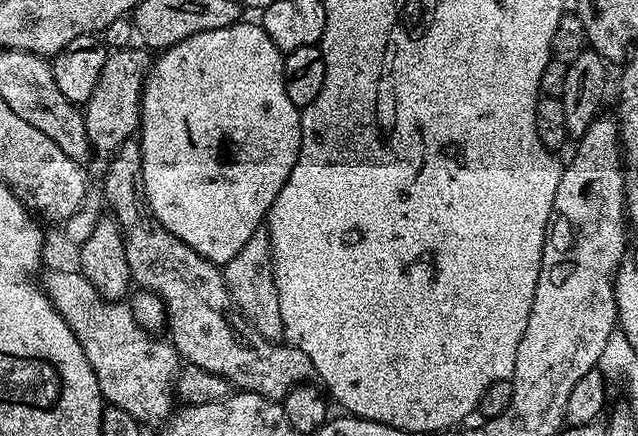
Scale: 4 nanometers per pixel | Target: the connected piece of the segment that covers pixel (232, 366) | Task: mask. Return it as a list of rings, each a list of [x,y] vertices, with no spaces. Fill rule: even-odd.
[[[139,140],[125,142],[111,154],[108,162],[102,181],[104,200],[111,216],[120,224],[132,280],[141,290],[151,290],[163,299],[172,329],[170,340],[181,358],[187,364],[226,379],[237,390],[257,393],[271,401],[283,402],[290,390],[311,382],[312,360],[293,345],[264,338],[234,308],[221,266],[186,247],[182,239],[158,223],[144,200]]]

